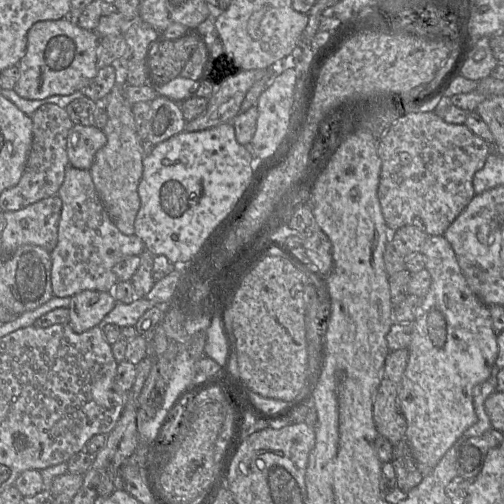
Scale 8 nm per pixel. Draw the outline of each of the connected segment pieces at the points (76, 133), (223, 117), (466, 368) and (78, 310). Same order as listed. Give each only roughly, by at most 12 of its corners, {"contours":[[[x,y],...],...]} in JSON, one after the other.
{"contours":[[[73,125],[70,166],[90,170],[106,142],[98,127]],[[267,69],[234,70],[214,79],[206,111],[184,132],[232,123]],[[447,239],[431,285],[398,402],[426,476],[477,422],[498,344]],[[84,290],[70,300],[75,333],[100,326],[113,292]]]}

